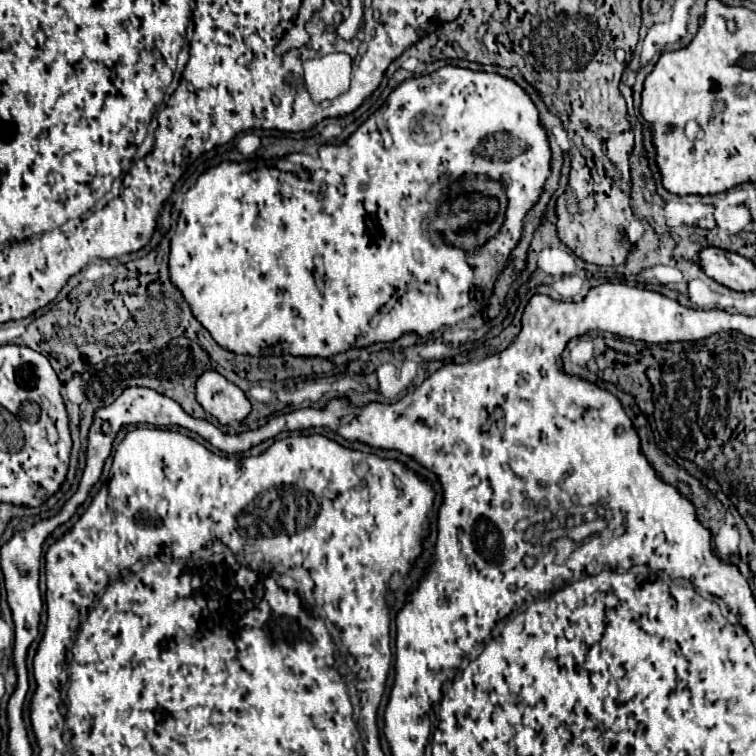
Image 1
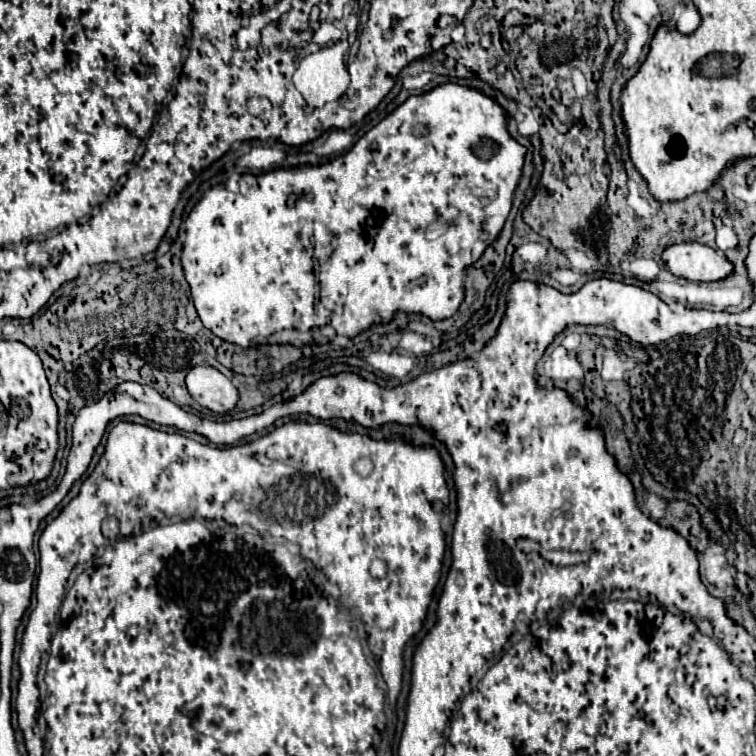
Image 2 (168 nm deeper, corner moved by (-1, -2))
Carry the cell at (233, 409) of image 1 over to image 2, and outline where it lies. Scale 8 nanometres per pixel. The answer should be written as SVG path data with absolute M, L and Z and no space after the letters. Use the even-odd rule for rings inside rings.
M207 364L191 368L187 372L185 384L193 400L215 414L227 414L239 402L239 392L233 382Z

